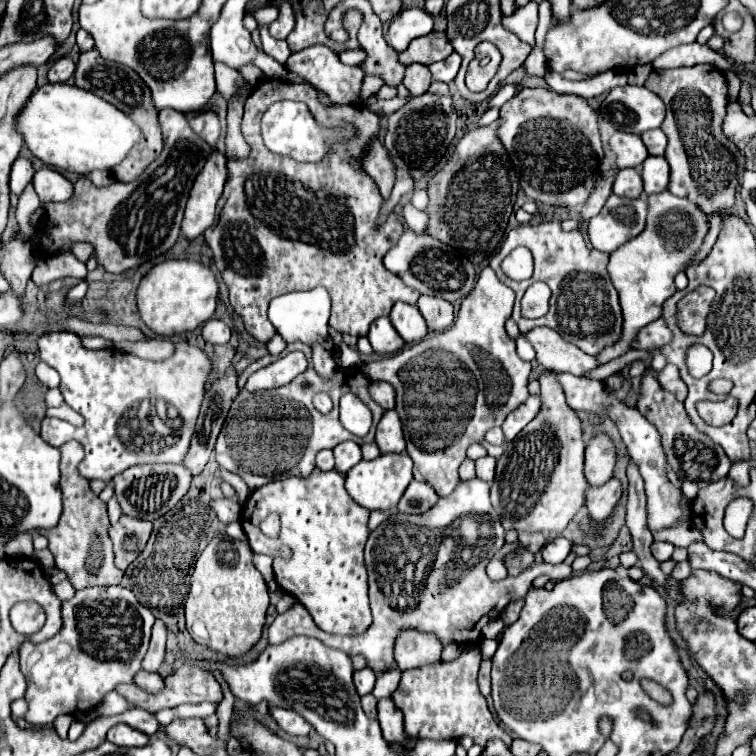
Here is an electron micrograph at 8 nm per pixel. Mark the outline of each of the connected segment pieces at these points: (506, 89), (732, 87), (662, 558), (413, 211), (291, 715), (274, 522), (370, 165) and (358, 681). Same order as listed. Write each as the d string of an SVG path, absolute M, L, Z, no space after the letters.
M506 84L506 86L502 86L502 88L498 90L498 94L490 100L488 106L502 106L502 104L508 102L510 98L514 98L516 92L518 92L518 86L516 86L516 84Z
M726 72L726 80L728 80L728 94L730 94L730 102L738 100L738 92L740 92L740 78L734 72Z
M654 542L652 544L652 554L658 562L666 562L672 558L672 552L674 552L674 546L670 542Z
M408 203L404 206L404 220L406 220L409 228L417 232L424 232L429 218L425 212L417 210L411 203Z
M270 706L270 714L276 720L276 724L294 736L308 736L312 726L308 726L308 720L304 720L298 712L292 712L288 708L280 708L280 706Z
M274 514L274 516L268 516L262 524L260 524L260 528L262 528L262 532L266 534L266 536L278 536L278 530L280 530L280 520L278 520L278 516Z
M374 138L372 148L368 148L368 152L364 152L364 170L376 180L384 198L390 198L392 184L394 184L394 166L390 162L392 160L388 158L386 150L382 148L382 142Z
M362 668L362 670L354 672L354 686L356 686L360 696L370 694L372 688L374 688L374 682L376 682L376 676L374 676L374 672L370 668Z

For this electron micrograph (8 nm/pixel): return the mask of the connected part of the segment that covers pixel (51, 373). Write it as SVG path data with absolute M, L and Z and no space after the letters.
M40 362L38 366L36 366L36 376L38 376L38 380L42 382L42 384L46 384L48 388L56 388L56 370L54 368L50 368L48 364L44 364L44 362Z

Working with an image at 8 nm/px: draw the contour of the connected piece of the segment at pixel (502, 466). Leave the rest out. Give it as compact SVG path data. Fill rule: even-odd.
M554 372L540 374L542 408L516 440L504 444L504 454L498 458L490 496L506 530L560 534L584 506L586 490L590 488L584 476L582 422L568 408L564 392L554 378Z

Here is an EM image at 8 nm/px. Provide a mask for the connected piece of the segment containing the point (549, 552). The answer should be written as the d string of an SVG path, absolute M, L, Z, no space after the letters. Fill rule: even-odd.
M558 536L550 542L544 544L542 548L542 558L544 562L550 562L550 564L558 564L558 562L564 562L566 556L570 554L572 550L572 542L568 542L564 536Z

